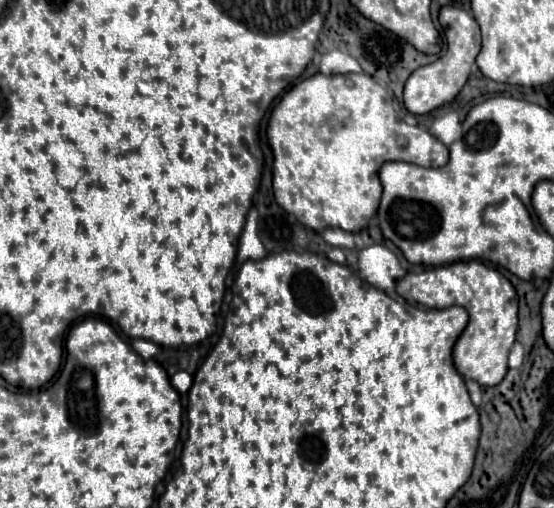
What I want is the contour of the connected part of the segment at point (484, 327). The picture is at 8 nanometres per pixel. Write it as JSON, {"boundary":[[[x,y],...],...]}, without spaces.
{"boundary":[[[458,261],[458,263],[450,263],[450,265],[442,265],[442,267],[432,267],[426,269],[422,273],[408,273],[406,277],[402,277],[396,283],[396,293],[400,297],[404,297],[406,301],[416,301],[420,305],[426,305],[430,309],[446,309],[452,305],[460,305],[468,311],[470,321],[466,325],[466,331],[462,331],[462,335],[458,337],[452,357],[454,357],[454,365],[458,369],[458,373],[464,379],[472,379],[478,381],[480,385],[488,387],[488,385],[498,385],[506,371],[508,371],[508,353],[514,345],[514,337],[516,337],[516,329],[518,329],[518,295],[516,289],[512,287],[512,283],[498,273],[494,267],[488,267],[482,261]]]}

